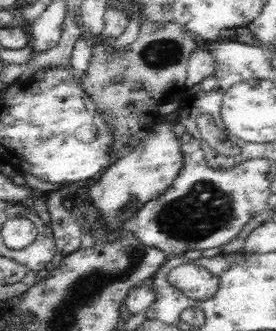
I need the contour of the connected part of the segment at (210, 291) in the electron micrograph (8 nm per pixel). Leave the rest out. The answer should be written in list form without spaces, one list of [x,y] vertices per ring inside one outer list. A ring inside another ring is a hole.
[[[181,264],[168,272],[168,282],[187,297],[202,301],[211,297],[219,287],[216,274],[195,264]]]

